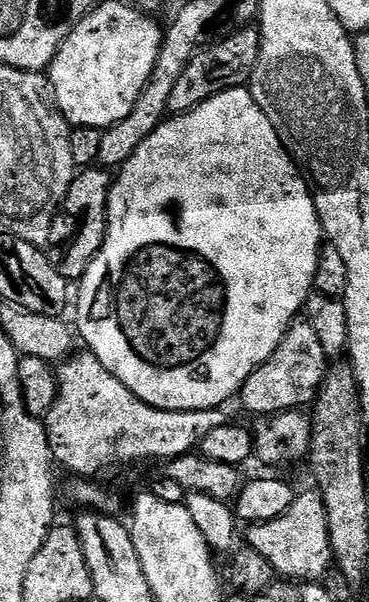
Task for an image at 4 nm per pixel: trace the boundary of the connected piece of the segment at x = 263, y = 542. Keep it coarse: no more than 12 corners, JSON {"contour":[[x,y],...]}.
{"contour":[[300,492],[277,519],[247,525],[246,548],[288,582],[332,572],[327,508]]}

